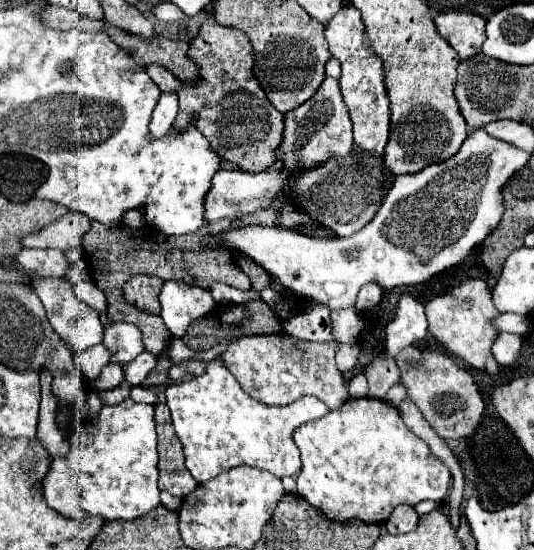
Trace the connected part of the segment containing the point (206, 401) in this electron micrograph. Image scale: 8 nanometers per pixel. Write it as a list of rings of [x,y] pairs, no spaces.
[[[217,358],[207,364],[203,376],[171,384],[165,396],[173,428],[183,446],[185,466],[199,484],[241,464],[269,470],[277,478],[295,476],[301,468],[301,460],[293,442],[293,430],[329,414],[329,408],[313,396],[305,396],[281,408],[265,406],[249,398]]]

